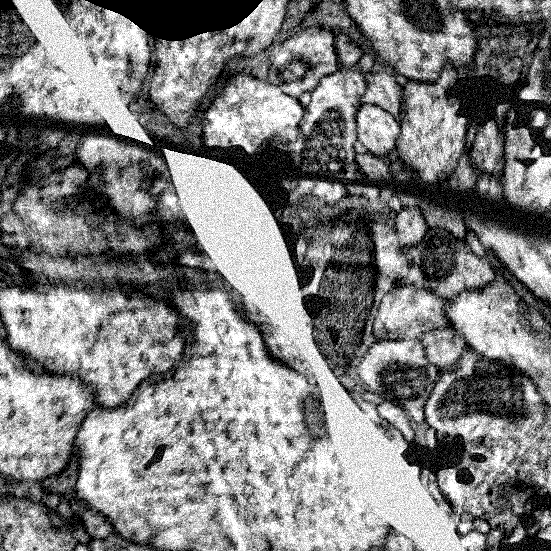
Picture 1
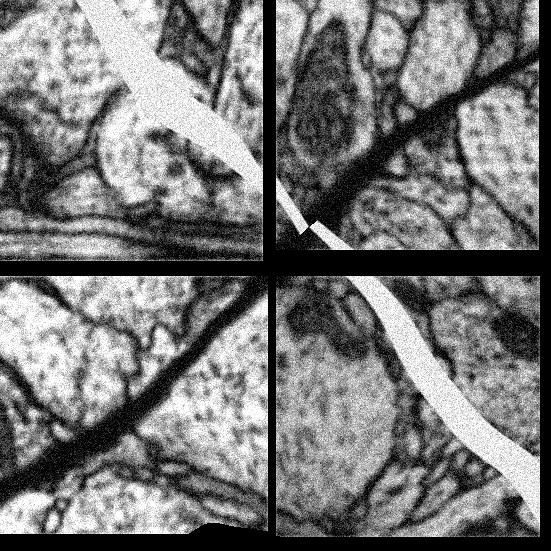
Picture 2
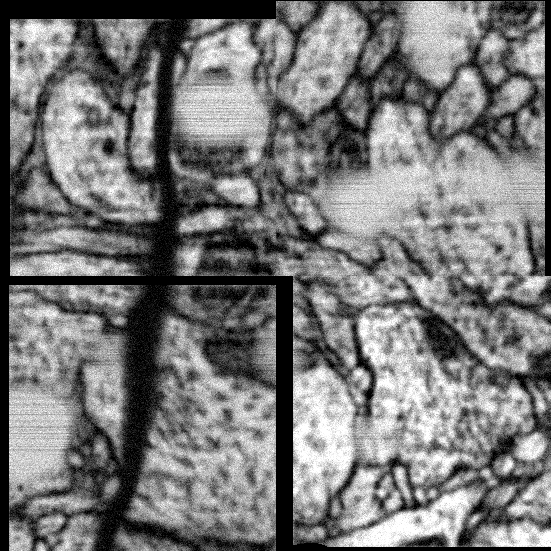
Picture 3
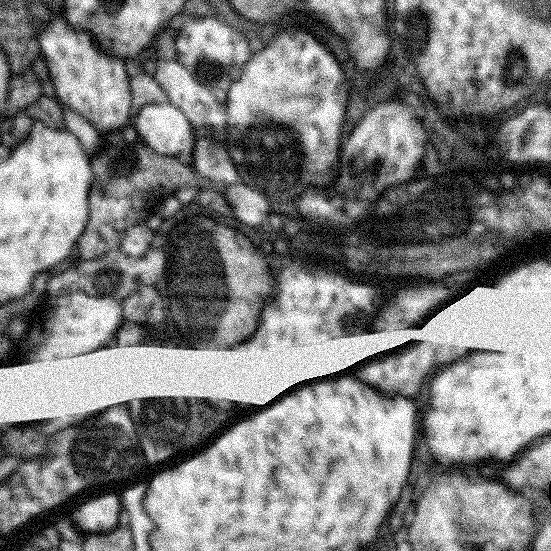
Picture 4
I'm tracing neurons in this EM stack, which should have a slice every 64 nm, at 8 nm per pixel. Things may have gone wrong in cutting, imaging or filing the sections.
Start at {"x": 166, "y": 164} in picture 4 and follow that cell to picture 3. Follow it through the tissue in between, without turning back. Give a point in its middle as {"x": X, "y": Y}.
{"x": 332, "y": 165}

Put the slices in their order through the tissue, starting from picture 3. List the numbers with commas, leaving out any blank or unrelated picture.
3, 2, 1, 4

